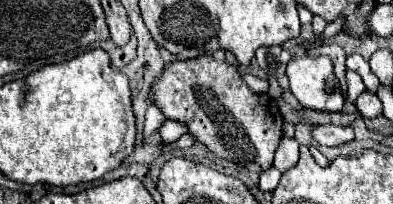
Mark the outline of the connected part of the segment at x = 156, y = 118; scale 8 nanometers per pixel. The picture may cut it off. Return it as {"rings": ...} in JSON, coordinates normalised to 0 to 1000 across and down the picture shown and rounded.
{"rings":[[[384,510],[384,520],[379,520],[379,539],[374,539],[374,559],[369,559],[369,627],[364,627],[364,667],[379,667],[384,647],[394,647],[394,637],[410,618],[410,598],[420,598],[415,549],[405,539],[405,520],[399,520],[399,510]]]}

